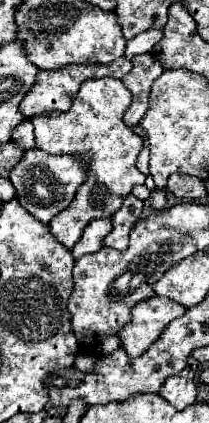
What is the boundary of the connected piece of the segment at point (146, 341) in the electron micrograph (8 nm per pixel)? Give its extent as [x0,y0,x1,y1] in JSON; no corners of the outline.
[118,295,186,357]

